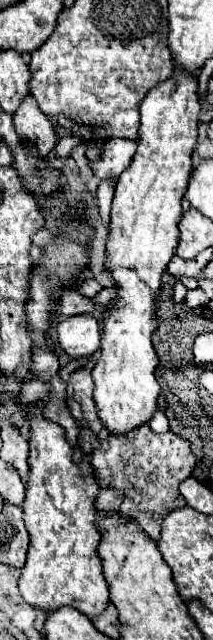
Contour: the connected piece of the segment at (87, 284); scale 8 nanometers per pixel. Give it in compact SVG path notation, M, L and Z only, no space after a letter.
M83 279L83 281L79 283L79 287L77 287L77 291L79 291L81 295L87 295L87 297L97 295L101 289L103 289L103 285L101 285L97 279Z

